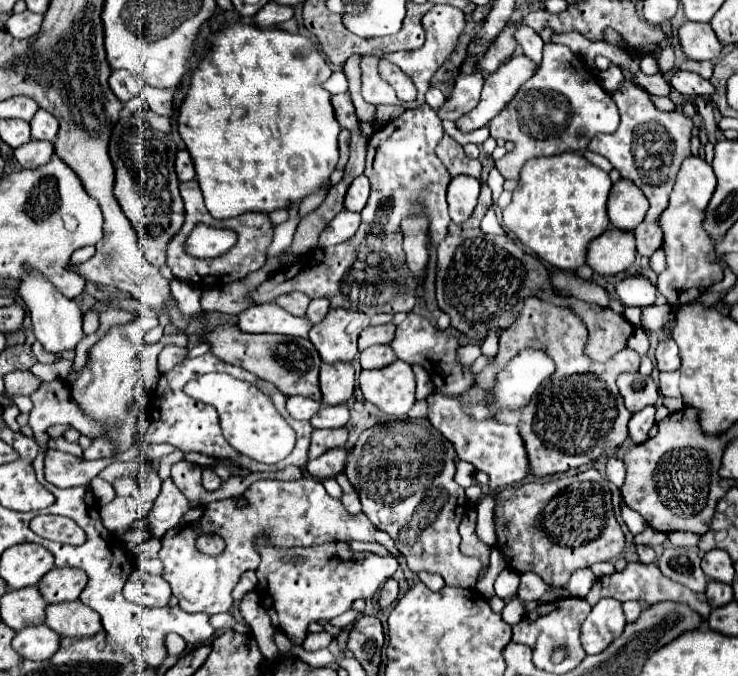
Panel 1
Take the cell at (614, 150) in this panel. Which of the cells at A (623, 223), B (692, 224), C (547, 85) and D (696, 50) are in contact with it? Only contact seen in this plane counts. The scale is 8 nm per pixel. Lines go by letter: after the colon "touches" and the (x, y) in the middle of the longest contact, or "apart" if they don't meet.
A: touches (643, 195)
B: touches (668, 201)
C: touches (617, 126)
D: apart

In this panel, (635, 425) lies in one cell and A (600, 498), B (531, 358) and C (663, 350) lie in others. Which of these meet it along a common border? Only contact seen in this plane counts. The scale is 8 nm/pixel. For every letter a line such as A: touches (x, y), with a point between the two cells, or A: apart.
A: apart
B: apart
C: apart

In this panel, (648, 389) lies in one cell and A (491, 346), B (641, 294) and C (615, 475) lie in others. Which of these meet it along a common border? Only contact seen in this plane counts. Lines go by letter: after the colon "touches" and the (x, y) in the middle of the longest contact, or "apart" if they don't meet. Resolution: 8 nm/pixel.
A: apart
B: apart
C: apart

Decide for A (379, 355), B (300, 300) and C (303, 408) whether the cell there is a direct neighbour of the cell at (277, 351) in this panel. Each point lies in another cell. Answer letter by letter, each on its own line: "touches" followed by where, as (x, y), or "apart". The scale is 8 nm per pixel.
A: apart
B: apart
C: touches (304, 395)

